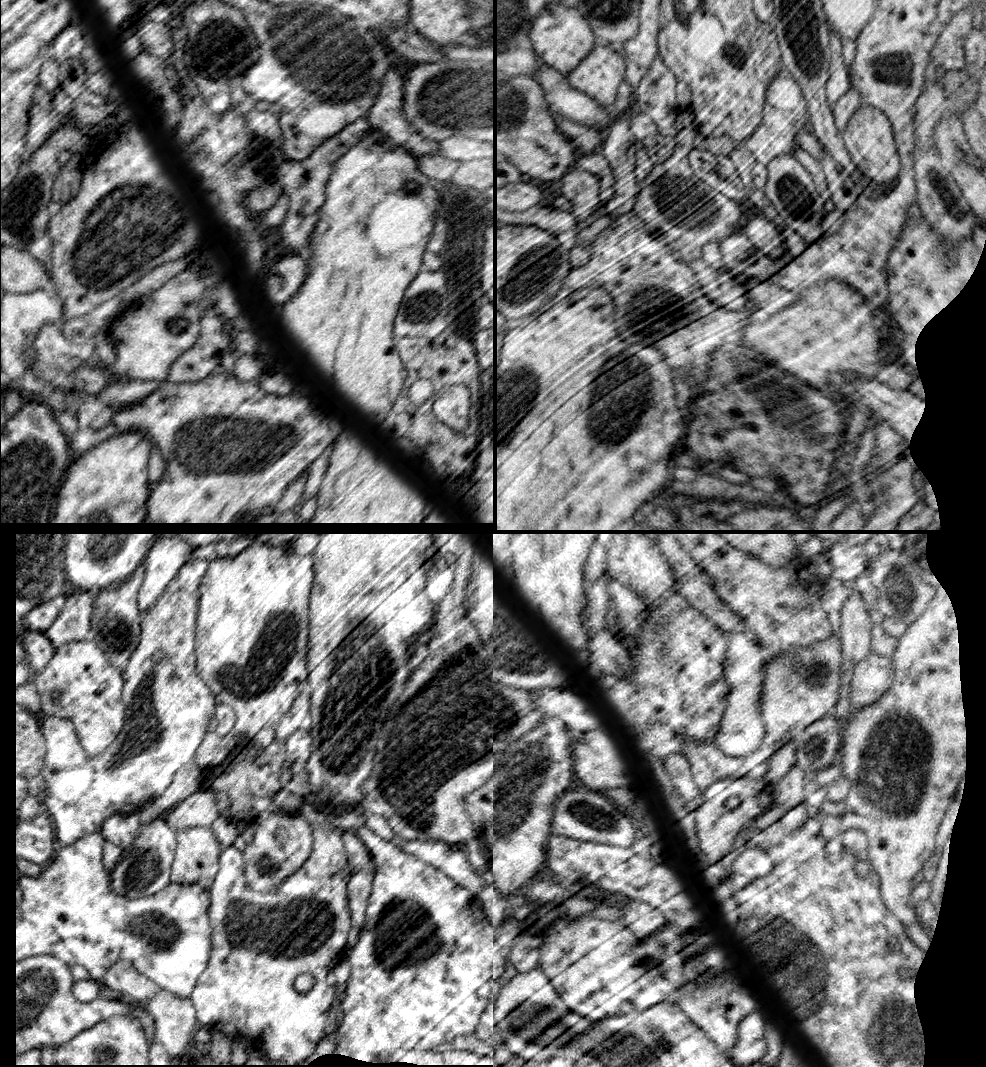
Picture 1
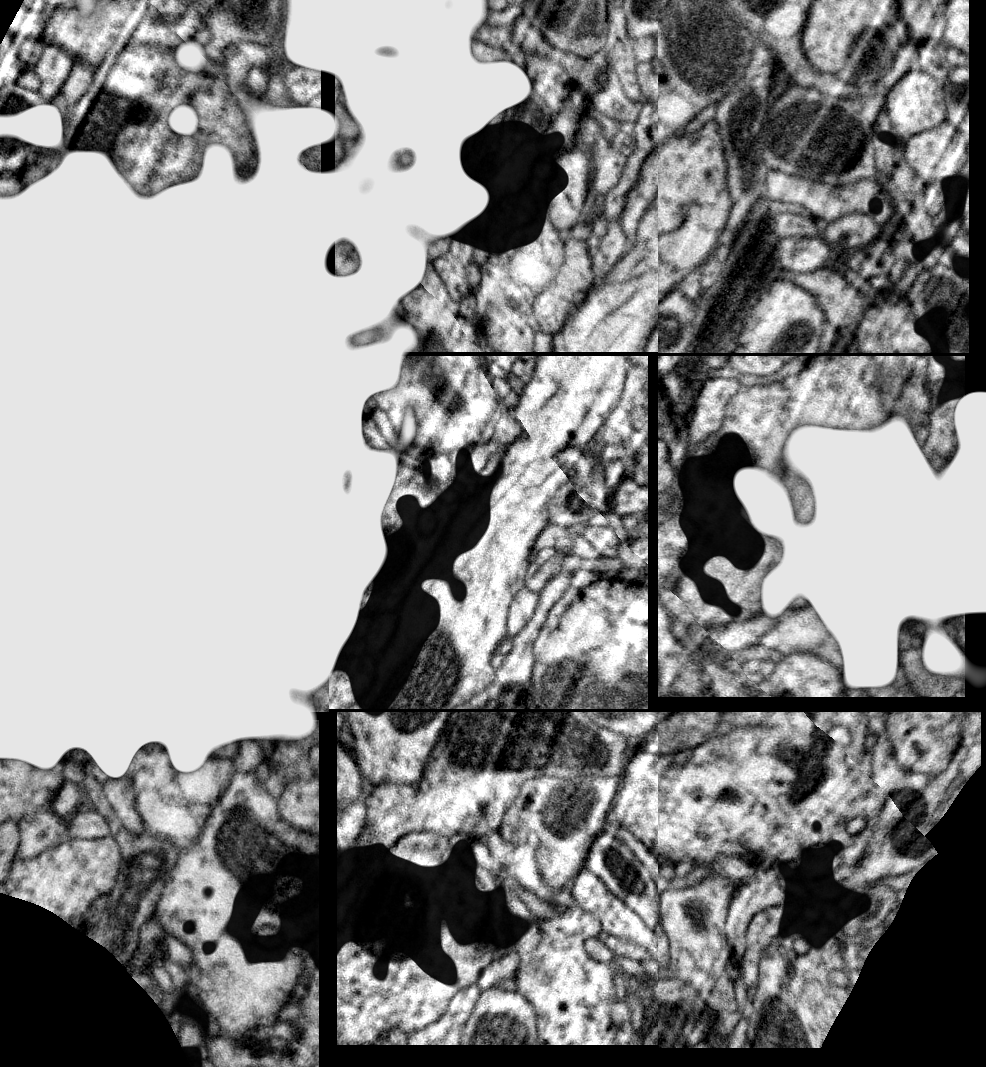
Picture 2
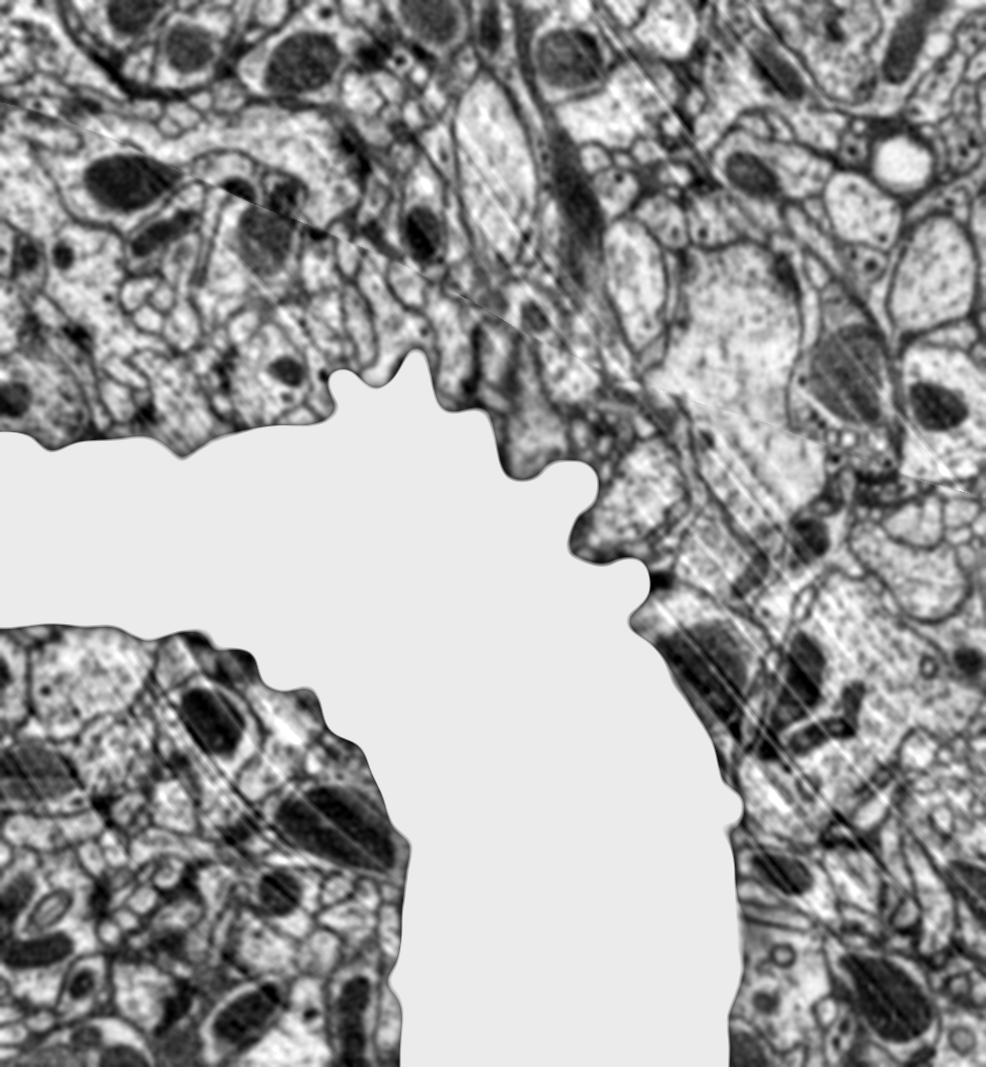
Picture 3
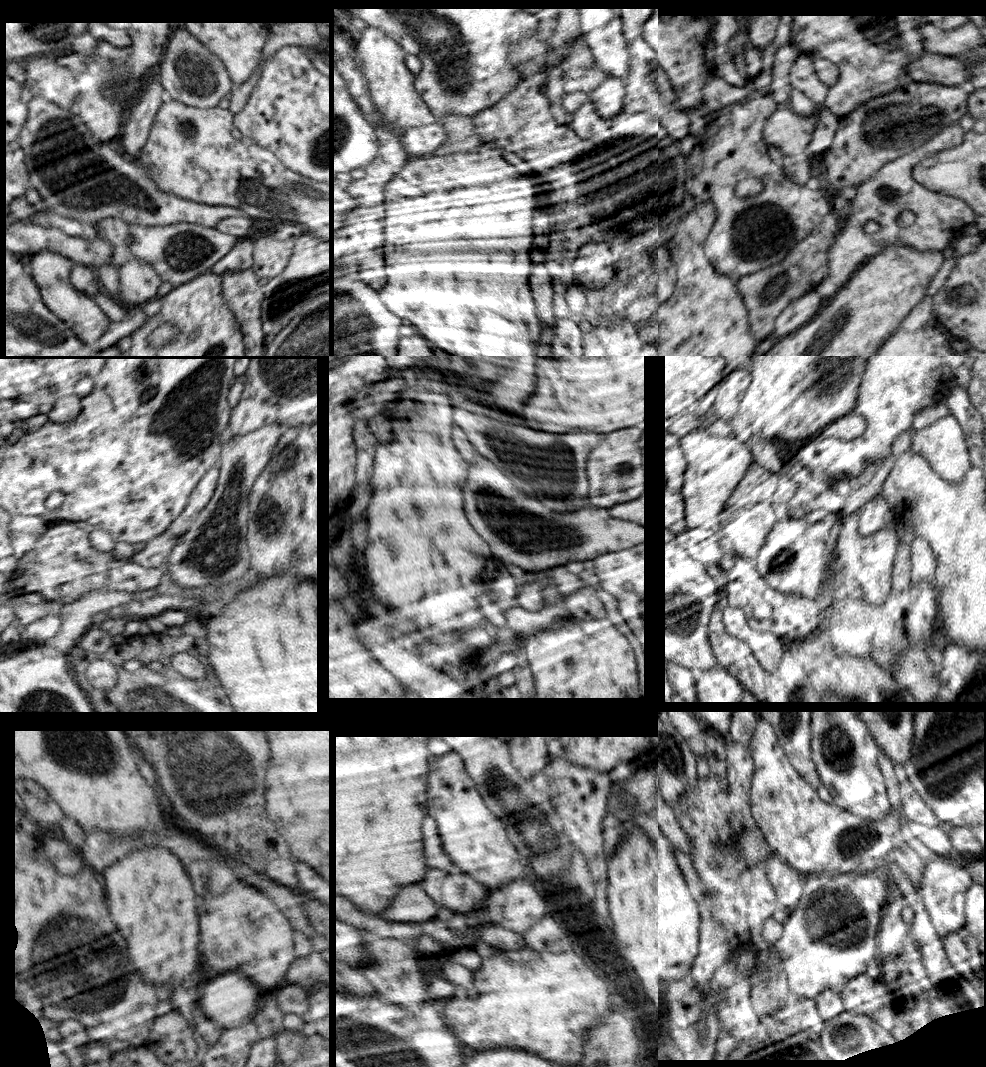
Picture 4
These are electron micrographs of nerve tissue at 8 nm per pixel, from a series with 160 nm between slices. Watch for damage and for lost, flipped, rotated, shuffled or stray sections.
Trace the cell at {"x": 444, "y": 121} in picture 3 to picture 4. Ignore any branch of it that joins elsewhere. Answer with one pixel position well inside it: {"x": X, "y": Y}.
{"x": 665, "y": 818}

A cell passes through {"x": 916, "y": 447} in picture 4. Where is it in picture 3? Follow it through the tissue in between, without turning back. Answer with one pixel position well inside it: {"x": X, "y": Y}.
{"x": 117, "y": 398}

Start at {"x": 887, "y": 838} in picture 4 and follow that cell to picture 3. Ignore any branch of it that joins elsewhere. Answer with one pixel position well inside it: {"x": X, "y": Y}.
{"x": 125, "y": 171}

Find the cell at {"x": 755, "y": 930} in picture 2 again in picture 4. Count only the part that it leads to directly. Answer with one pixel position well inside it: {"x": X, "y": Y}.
{"x": 51, "y": 273}

